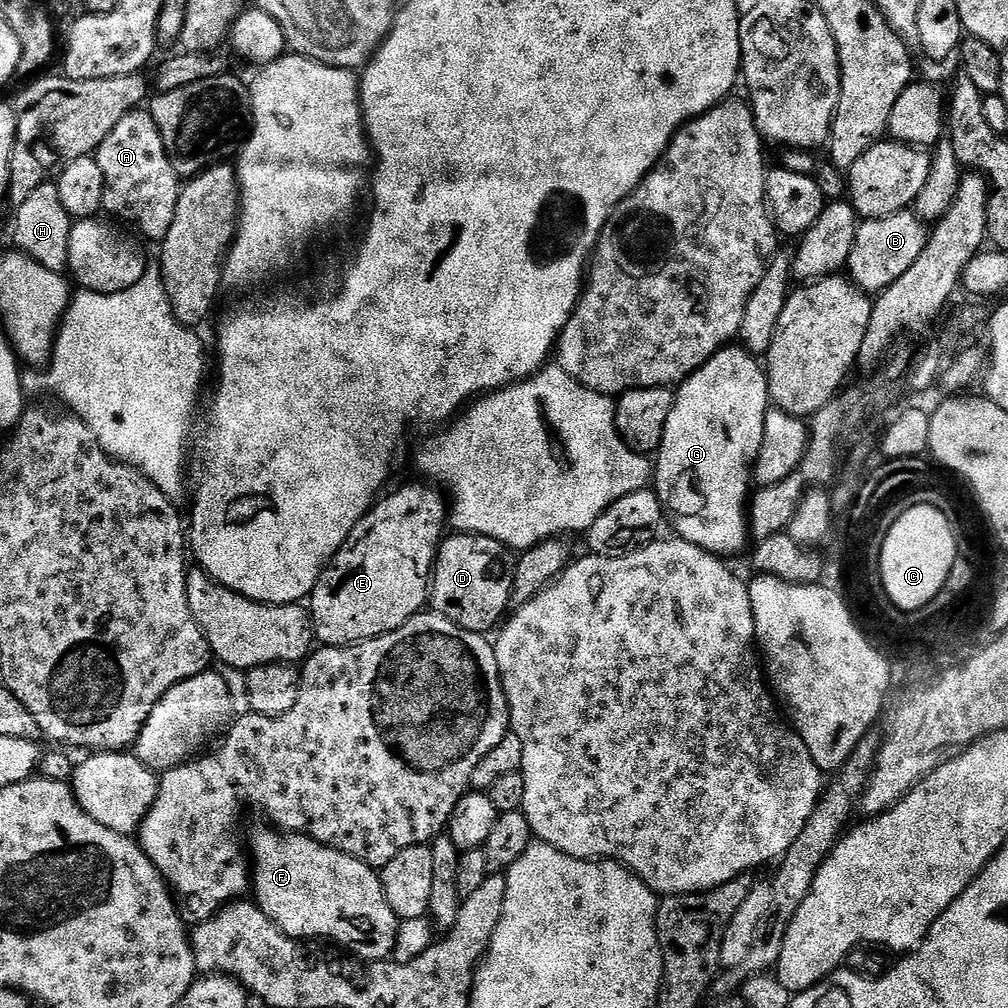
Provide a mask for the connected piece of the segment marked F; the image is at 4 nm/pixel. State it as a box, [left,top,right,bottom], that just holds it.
[250,826,401,961]

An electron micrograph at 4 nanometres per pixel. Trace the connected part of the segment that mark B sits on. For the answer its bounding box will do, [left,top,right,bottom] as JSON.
[846,211,930,294]

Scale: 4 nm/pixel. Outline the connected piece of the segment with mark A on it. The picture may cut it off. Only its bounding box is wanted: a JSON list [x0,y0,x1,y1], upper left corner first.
[94,110,182,241]

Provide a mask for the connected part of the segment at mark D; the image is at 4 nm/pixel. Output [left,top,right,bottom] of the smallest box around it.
[431,532,517,633]

